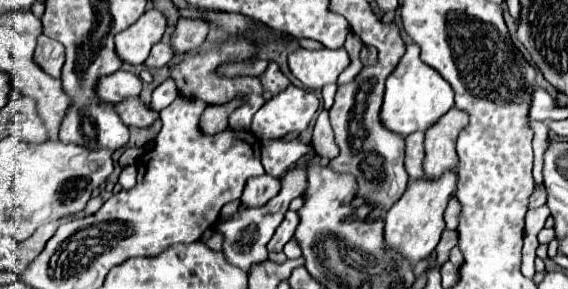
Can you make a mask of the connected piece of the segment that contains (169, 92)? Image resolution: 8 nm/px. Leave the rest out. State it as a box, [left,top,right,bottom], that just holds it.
[149,79,177,111]

